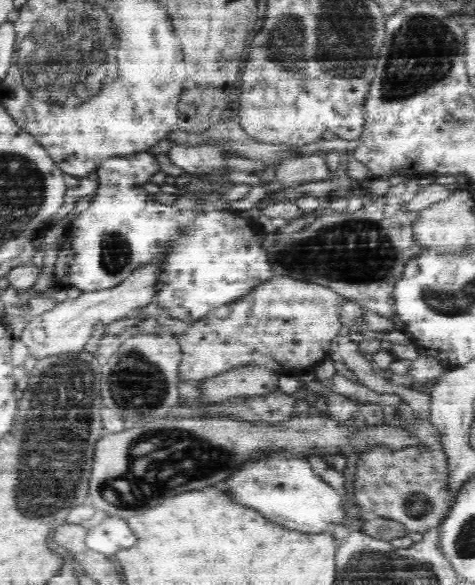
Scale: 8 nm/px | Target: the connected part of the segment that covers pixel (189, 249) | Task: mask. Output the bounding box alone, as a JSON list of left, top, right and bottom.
[54,152,277,321]

